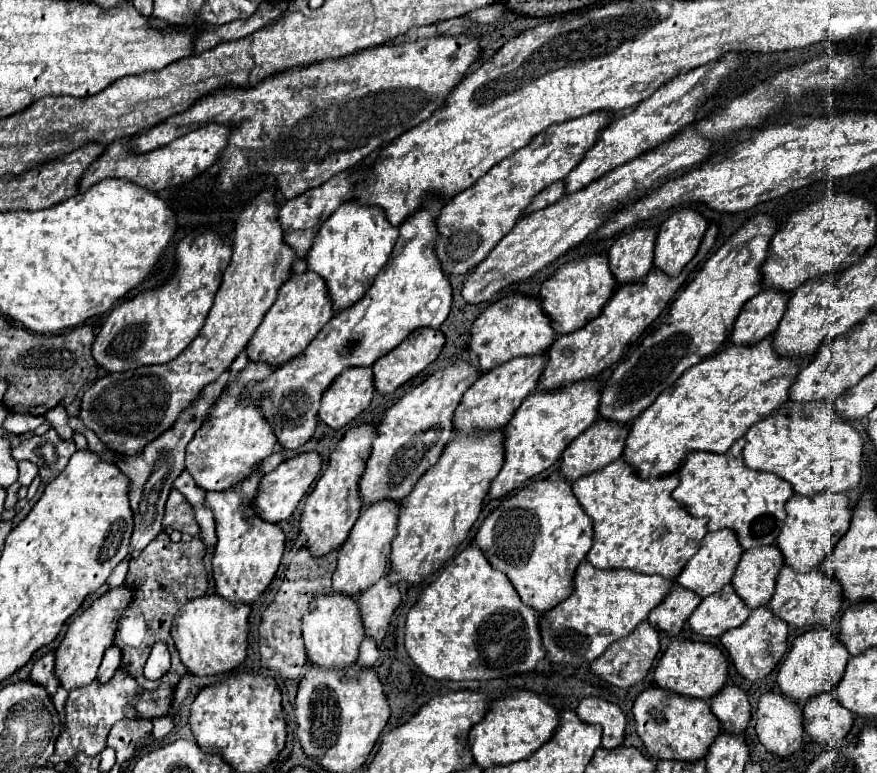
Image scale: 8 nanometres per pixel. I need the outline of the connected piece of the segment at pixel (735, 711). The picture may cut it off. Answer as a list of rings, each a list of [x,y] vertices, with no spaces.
[[[725,685],[713,699],[711,711],[719,719],[725,733],[743,733],[751,721],[751,707],[747,695],[737,685]]]

